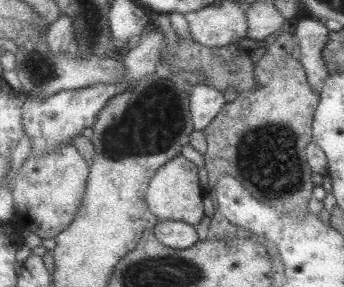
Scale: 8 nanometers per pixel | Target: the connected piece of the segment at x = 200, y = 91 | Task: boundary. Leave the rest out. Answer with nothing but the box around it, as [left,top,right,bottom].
[189,84,225,131]

